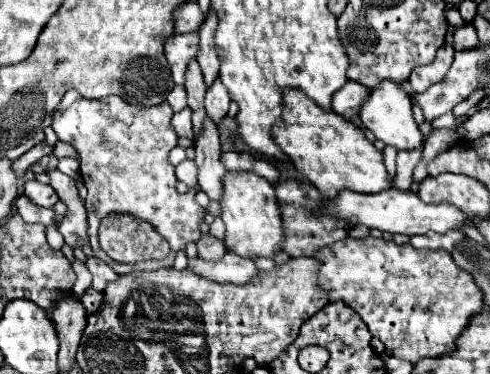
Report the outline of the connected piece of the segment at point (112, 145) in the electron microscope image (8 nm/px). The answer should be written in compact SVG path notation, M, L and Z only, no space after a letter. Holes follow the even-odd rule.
M68 91L54 111L52 129L56 129L60 141L74 145L80 153L80 175L88 189L86 211L92 251L118 275L172 267L176 253L186 247L186 243L198 241L202 235L198 223L204 217L204 209L194 199L196 189L178 193L174 165L168 161L168 153L178 145L178 135L170 123L172 115L174 111L166 101L158 107L136 107L124 103L116 95L106 99L86 99L78 91ZM110 213L134 213L136 217L152 223L170 243L168 257L138 263L118 263L106 257L98 245L98 225L102 217Z

